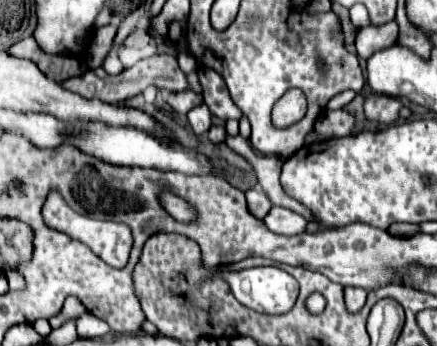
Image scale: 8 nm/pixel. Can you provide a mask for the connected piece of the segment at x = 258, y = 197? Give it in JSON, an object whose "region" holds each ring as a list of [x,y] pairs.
{"region":[[[248,189],[246,191],[246,201],[248,201],[248,211],[256,219],[264,219],[266,213],[270,211],[270,207],[272,207],[270,199],[262,191],[258,191],[258,189]]]}

